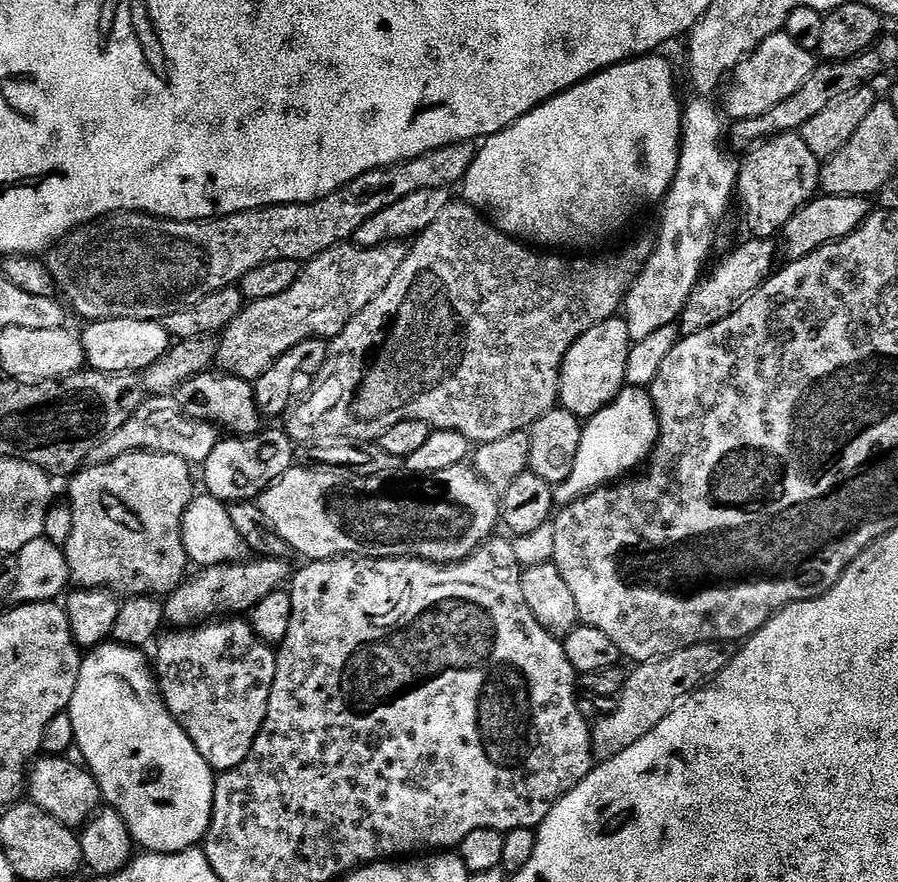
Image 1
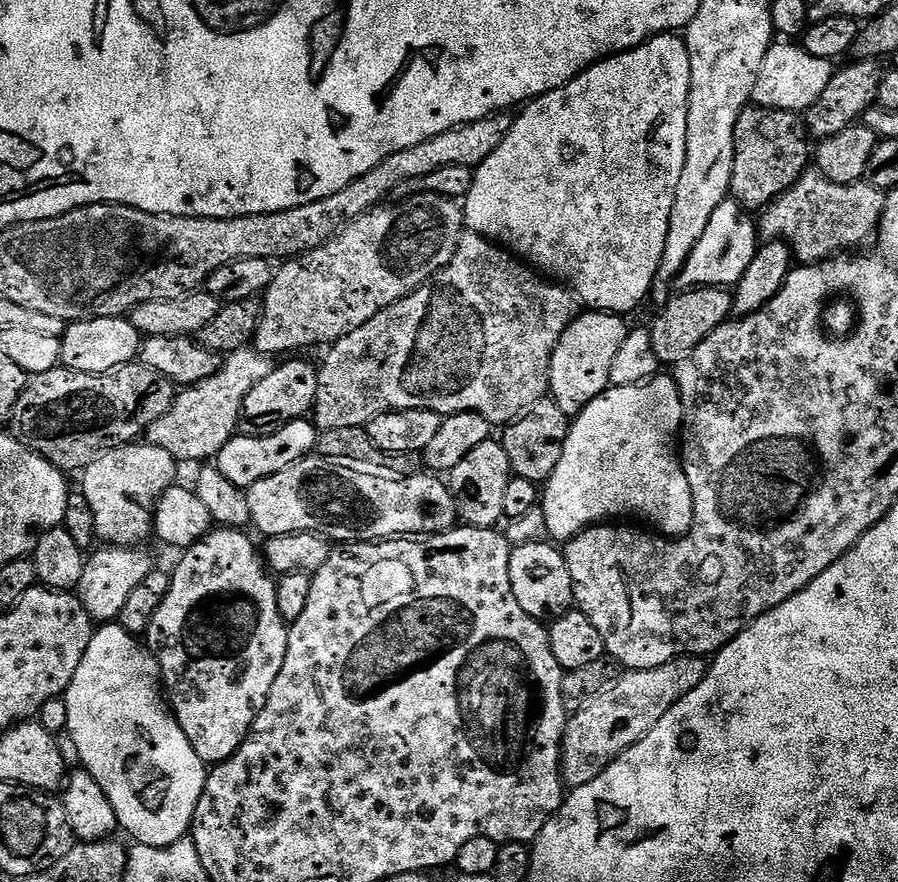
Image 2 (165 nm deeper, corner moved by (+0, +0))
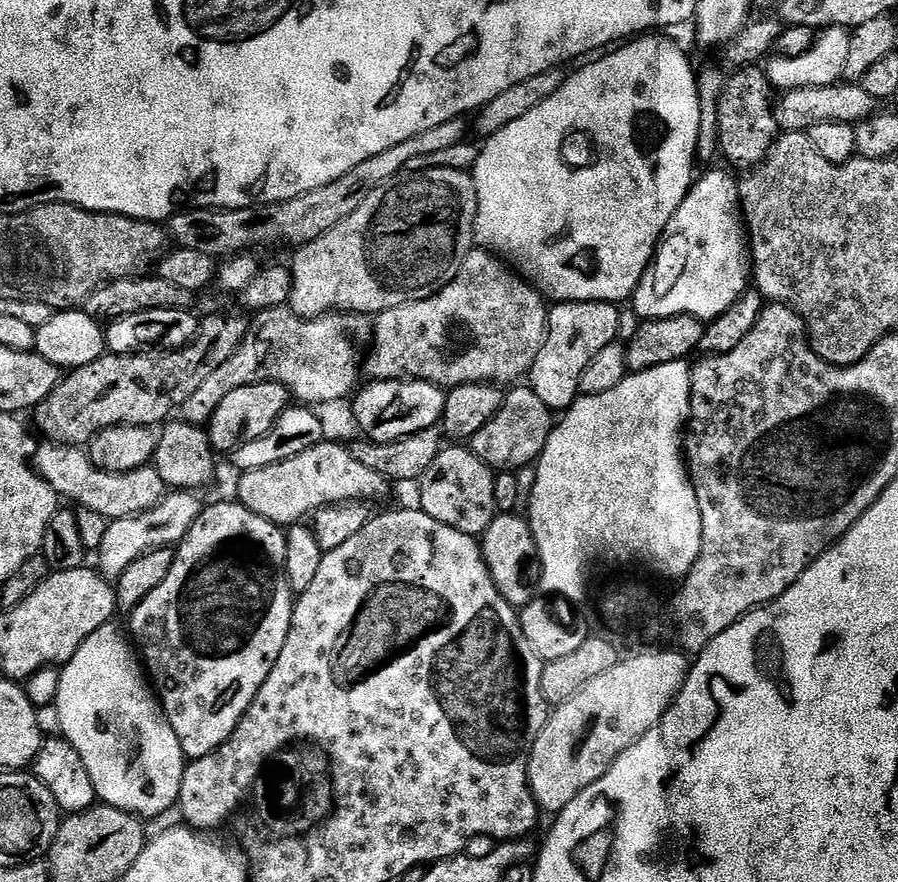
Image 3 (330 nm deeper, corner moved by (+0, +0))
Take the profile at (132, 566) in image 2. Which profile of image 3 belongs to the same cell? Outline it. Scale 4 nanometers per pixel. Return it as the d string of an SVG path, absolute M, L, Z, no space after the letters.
M172 490L165 495L158 506L137 516L127 516L121 520L111 521L102 546L94 553L100 575L109 582L115 582L132 563L142 558L142 554L179 545L201 514L202 503L200 504L198 497L200 496L195 491Z

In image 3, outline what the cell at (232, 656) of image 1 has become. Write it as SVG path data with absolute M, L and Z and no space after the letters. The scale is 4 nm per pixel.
M231 503L212 504L209 508L207 505L201 511L194 526L186 534L186 538L181 540L176 548L176 561L174 566L170 566L170 574L166 574L162 586L158 586L158 590L146 594L143 602L130 613L130 620L132 620L131 639L142 657L143 667L154 685L155 695L158 697L160 705L164 707L164 713L170 726L174 726L174 734L178 734L178 742L189 761L210 755L228 741L230 734L234 734L234 730L246 714L250 702L254 702L262 682L266 682L270 670L274 670L274 662L278 662L278 654L282 654L282 646L286 646L286 634L290 634L290 626L292 625L294 593L290 590L286 578L286 542L288 538L285 529L281 525L246 510L244 504Z

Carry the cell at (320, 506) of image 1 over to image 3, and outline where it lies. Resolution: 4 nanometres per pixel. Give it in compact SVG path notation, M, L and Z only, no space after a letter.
M321 442L310 450L302 450L286 462L274 462L274 466L262 466L262 470L250 470L239 477L235 499L254 514L281 526L301 523L319 508L332 504L373 502L380 500L390 488L389 481L370 466L362 466L352 456L351 447Z

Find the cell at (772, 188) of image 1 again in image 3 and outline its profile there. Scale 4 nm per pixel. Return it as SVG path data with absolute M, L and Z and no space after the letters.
M760 66L742 68L731 75L724 81L724 89L716 107L718 152L733 164L733 169L751 170L763 164L781 135L774 111L774 96L772 100L774 89L767 71Z

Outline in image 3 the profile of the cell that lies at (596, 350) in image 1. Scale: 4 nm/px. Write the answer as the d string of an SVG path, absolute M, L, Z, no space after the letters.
M602 302L557 303L548 314L548 333L542 350L534 358L530 373L530 387L546 406L553 410L567 410L581 395L580 379L586 366L605 346L617 343L620 334L621 309Z

